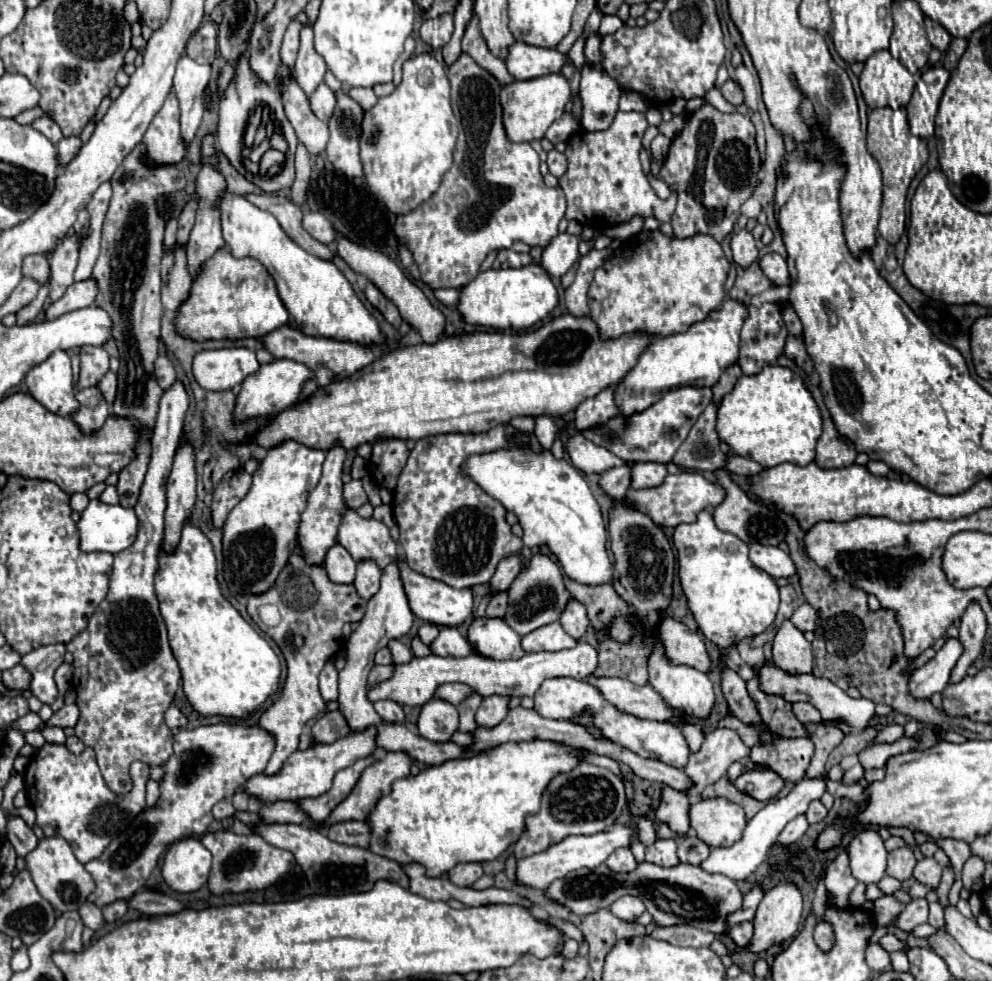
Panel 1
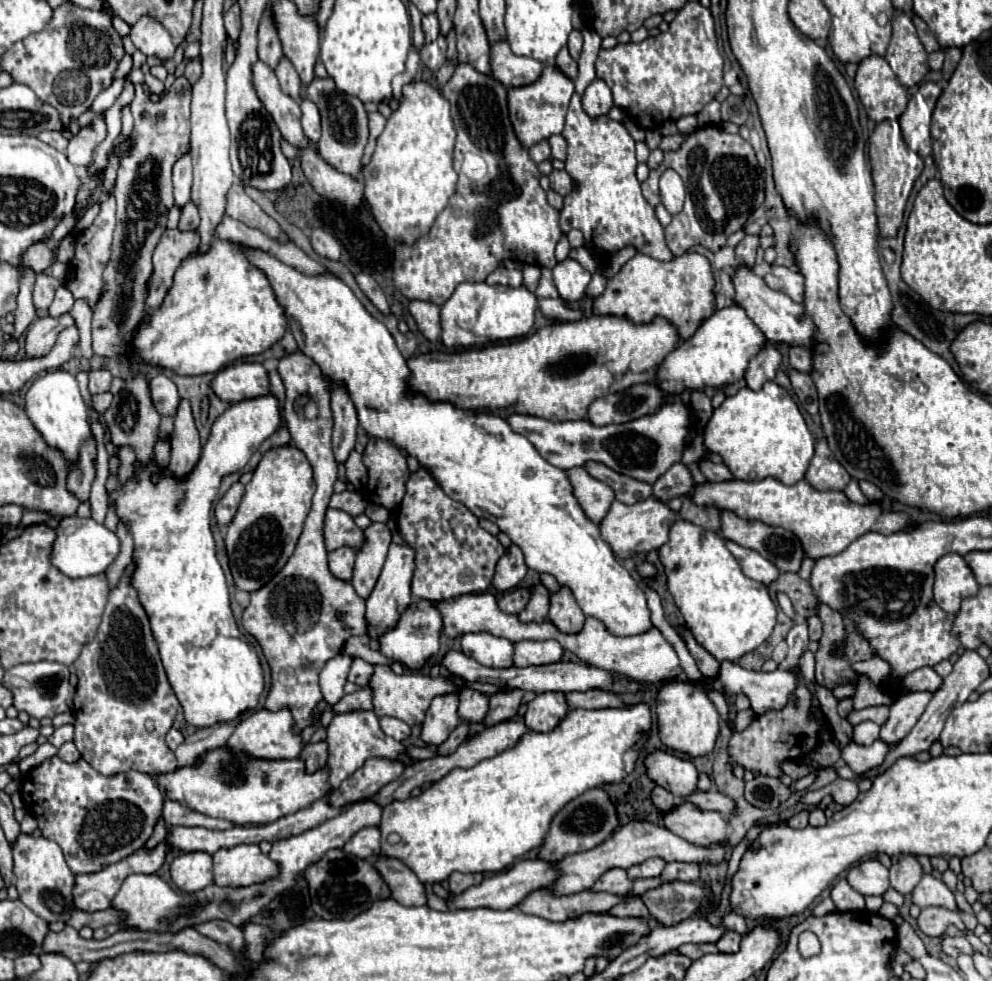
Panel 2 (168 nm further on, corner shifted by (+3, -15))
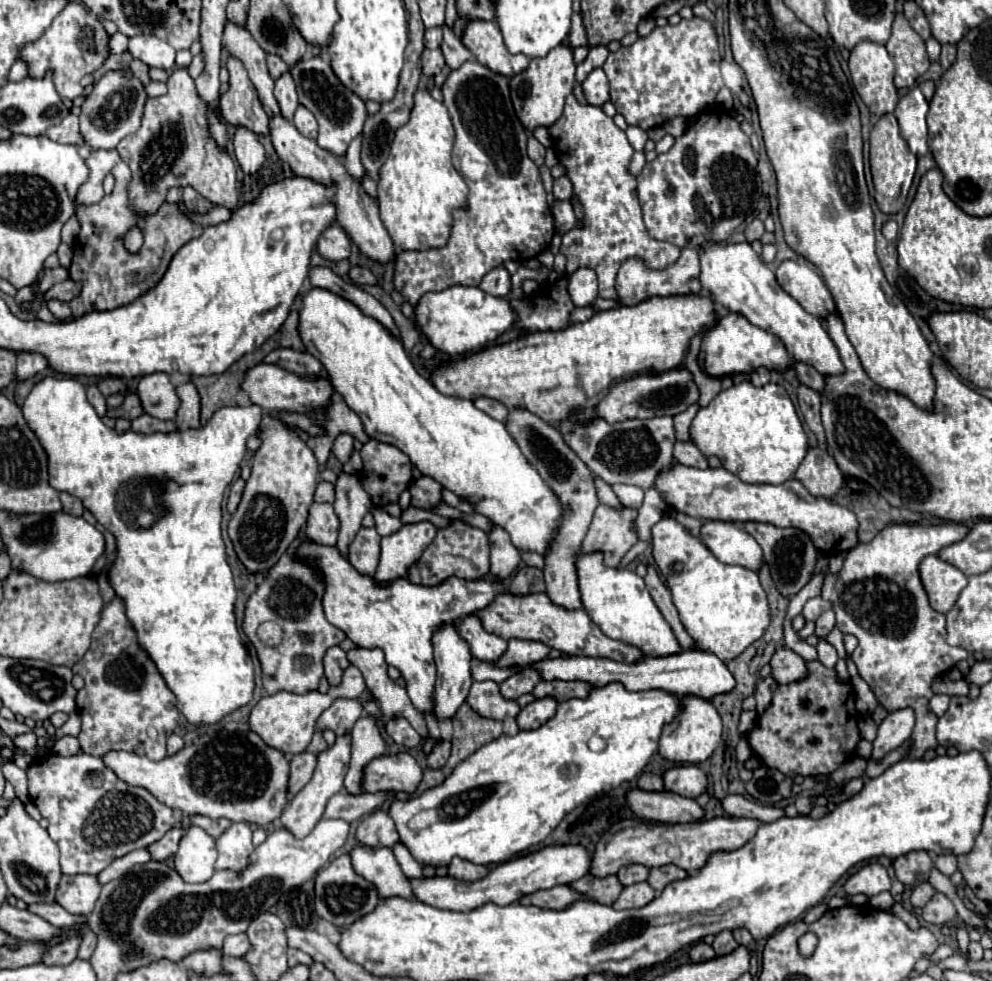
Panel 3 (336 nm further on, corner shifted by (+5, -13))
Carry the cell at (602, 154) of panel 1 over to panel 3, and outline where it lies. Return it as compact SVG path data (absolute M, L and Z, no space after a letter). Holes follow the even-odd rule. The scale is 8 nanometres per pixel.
M568 95L564 115L548 131L560 163L568 169L566 173L574 183L574 193L584 207L584 227L580 233L562 237L560 253L568 259L568 273L574 273L578 267L594 269L598 275L598 295L604 299L616 299L614 279L620 263L628 257L640 257L652 269L664 269L674 263L680 257L680 249L652 239L642 223L636 179L628 173L634 149L612 117L608 117L602 107L580 105L574 95Z

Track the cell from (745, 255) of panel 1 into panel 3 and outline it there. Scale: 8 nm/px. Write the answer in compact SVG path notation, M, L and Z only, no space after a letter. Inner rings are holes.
M754 219L754 221L746 227L744 235L746 235L746 241L748 241L748 243L762 239L762 235L764 235L764 223L762 223L760 219Z

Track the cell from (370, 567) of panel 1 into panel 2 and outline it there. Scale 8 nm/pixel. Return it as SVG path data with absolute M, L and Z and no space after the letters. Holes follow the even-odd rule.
M372 523L364 531L364 545L356 553L354 575L350 581L362 599L366 599L372 593L372 587L378 581L390 541L392 533L384 523Z

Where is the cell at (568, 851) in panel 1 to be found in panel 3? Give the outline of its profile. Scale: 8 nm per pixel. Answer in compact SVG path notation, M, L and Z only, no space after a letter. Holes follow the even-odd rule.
M716 817L700 823L686 825L664 825L648 823L636 819L624 819L612 825L596 843L596 849L590 857L590 875L606 877L618 873L620 867L642 863L646 867L662 867L668 863L678 865L680 869L692 873L706 865L708 857L716 851L734 851L740 849L748 839L754 837L756 829L762 823L756 819L736 819L736 817Z

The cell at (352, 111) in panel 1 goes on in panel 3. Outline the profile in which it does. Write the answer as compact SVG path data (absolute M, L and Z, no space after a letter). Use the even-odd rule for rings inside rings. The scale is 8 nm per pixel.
M322 53L320 57L312 57L312 59L302 59L296 67L290 69L290 73L296 81L296 91L298 91L300 103L314 113L314 117L320 125L320 135L318 135L316 143L322 149L334 153L336 157L344 157L350 141L362 131L362 125L368 117L364 101L340 83L340 79L334 75L334 71L330 67L326 53Z

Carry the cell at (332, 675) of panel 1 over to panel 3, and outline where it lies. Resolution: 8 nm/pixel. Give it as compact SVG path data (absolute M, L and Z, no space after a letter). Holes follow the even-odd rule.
M330 647L324 655L324 675L328 679L328 683L334 687L340 683L344 669L348 667L348 659L346 653L340 647Z

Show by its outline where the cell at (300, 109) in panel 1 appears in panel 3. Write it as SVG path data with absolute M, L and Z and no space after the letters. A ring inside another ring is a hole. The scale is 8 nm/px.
M226 23L222 43L230 51L230 55L238 57L244 63L248 77L254 83L254 87L258 91L258 99L262 101L262 107L266 109L266 113L270 117L280 115L278 101L272 93L274 91L274 79L268 73L264 49L254 41L254 37L250 37L250 33L246 29L236 27L234 23Z

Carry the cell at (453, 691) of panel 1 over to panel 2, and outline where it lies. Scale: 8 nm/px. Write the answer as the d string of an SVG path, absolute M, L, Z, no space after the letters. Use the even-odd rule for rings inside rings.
M462 689L460 693L460 717L464 721L474 721L474 723L482 723L488 715L488 701L490 697L486 693L480 693L476 689Z

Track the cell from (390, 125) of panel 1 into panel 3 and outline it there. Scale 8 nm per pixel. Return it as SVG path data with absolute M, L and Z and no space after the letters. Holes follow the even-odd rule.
M418 91L414 95L414 109L408 123L394 133L390 157L382 165L378 179L380 219L390 233L396 251L426 251L446 245L452 223L450 213L458 207L464 207L468 195L464 179L450 161L452 145L454 129L448 109L428 91Z

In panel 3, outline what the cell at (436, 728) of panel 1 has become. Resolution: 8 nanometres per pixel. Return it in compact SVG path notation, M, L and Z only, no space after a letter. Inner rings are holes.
M444 625L432 637L432 645L434 645L434 661L436 661L436 669L438 669L436 687L434 687L434 717L438 721L444 721L444 719L450 719L456 715L458 707L464 703L464 699L468 695L468 689L472 685L472 677L470 677L472 655L470 655L468 643L458 635L454 625Z

